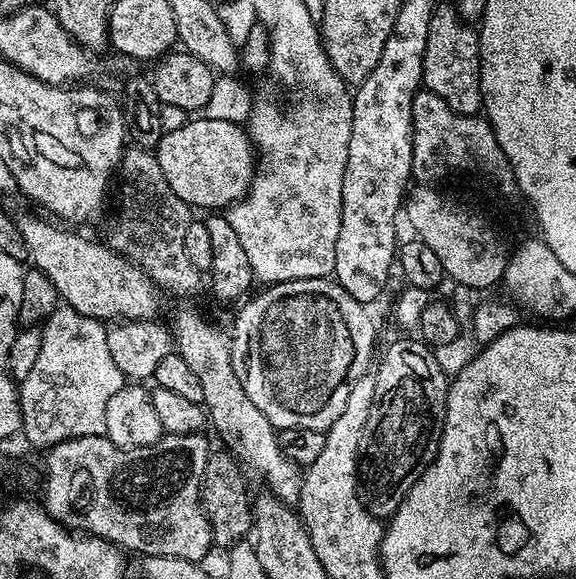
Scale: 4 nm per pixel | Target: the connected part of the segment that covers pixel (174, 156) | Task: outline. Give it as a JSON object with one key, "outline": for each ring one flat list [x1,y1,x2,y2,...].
{"outline":[[230,118,188,119,178,130,164,132,153,155,159,160,161,174,165,174,169,190,173,190,181,202,190,204,195,210,230,209,249,190,257,167,257,153,250,138]]}

